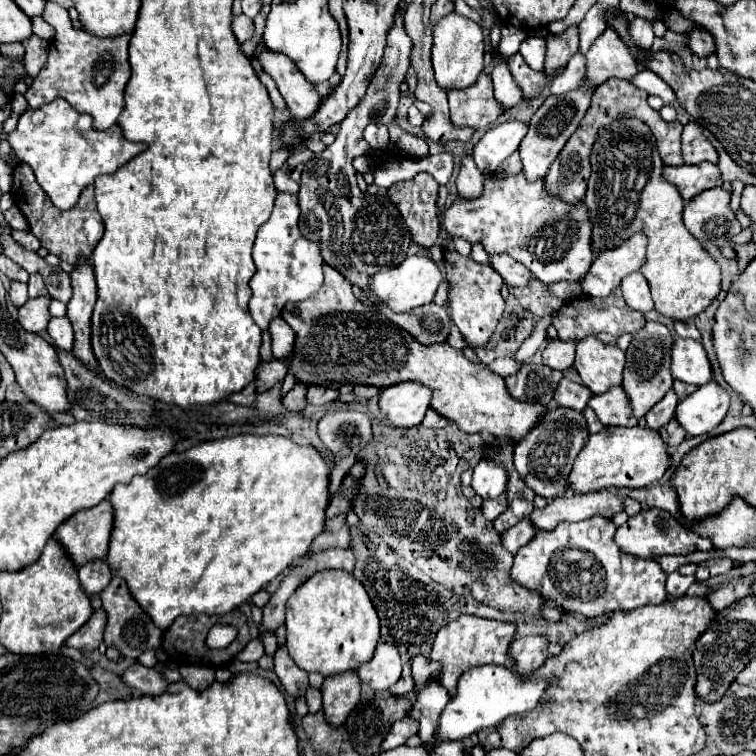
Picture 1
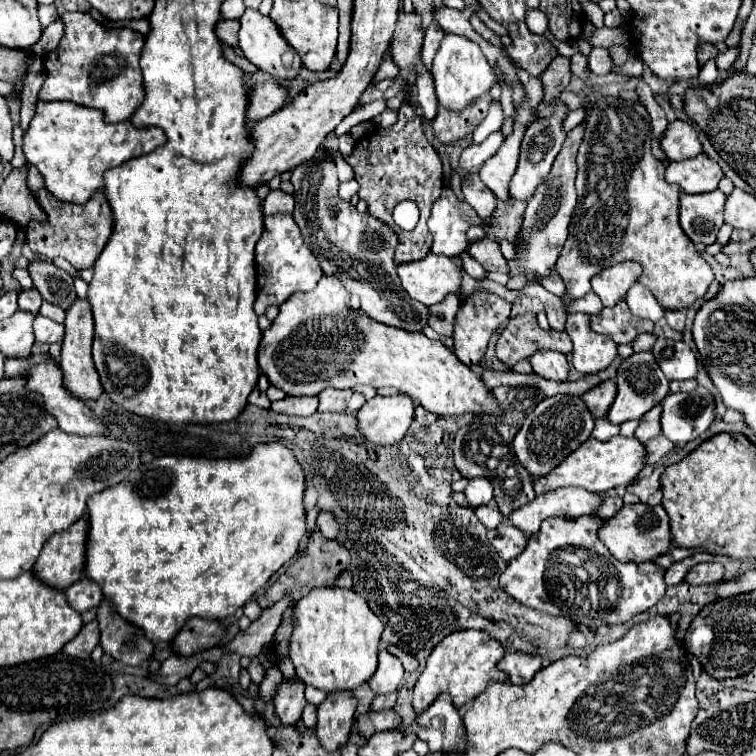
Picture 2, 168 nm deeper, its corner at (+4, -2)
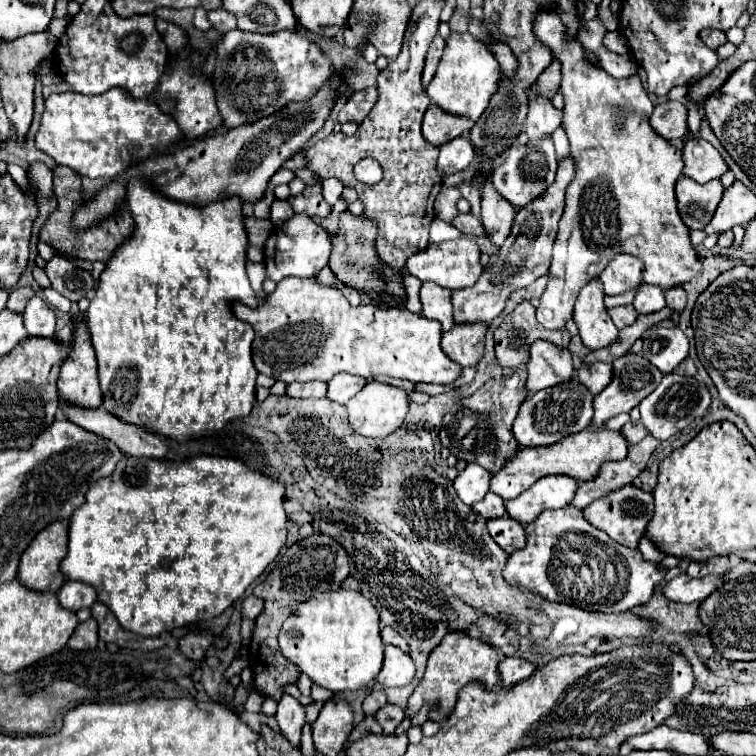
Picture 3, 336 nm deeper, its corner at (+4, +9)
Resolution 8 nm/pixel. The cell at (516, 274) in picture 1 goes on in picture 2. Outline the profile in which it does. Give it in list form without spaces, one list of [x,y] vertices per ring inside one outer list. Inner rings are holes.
[[[482,239],[482,241],[476,241],[468,247],[468,253],[490,273],[490,271],[496,271],[496,273],[504,273],[504,275],[510,275],[510,267],[508,267],[508,261],[504,259],[504,255],[500,253],[500,245],[490,241],[490,239]]]

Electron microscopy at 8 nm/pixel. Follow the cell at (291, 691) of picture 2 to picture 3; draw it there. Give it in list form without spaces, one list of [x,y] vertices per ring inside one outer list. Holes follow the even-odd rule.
[[[282,696],[282,700],[278,702],[276,720],[280,724],[280,732],[288,738],[288,742],[294,748],[300,748],[302,726],[306,724],[304,706],[296,698],[292,698],[292,696]]]

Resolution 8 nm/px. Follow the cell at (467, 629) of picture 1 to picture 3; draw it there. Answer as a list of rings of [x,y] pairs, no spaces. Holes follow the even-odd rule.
[[[450,632],[444,636],[444,640],[432,650],[432,656],[428,658],[426,674],[422,682],[416,686],[408,700],[408,714],[414,716],[422,706],[434,706],[434,710],[428,712],[428,720],[440,722],[450,716],[456,704],[456,694],[460,688],[464,688],[468,682],[480,682],[486,690],[494,690],[500,684],[498,676],[498,664],[504,660],[502,652],[496,652],[494,648],[488,648],[488,644],[480,644],[480,640],[472,640],[470,636],[464,636],[464,632]]]

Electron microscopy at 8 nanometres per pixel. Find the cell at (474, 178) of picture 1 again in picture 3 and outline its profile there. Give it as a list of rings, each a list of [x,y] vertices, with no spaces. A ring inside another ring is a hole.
[[[488,184],[482,192],[482,224],[488,232],[488,238],[492,244],[502,246],[506,238],[510,236],[512,222],[516,216],[516,208],[508,204],[494,188]]]

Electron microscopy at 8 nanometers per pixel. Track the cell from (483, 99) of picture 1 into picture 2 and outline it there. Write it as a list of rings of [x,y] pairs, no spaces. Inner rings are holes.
[[[484,93],[480,95],[468,109],[464,111],[450,111],[440,107],[438,117],[432,121],[432,131],[434,137],[440,143],[454,143],[458,139],[464,139],[472,135],[476,125],[484,119],[490,107],[490,95]]]

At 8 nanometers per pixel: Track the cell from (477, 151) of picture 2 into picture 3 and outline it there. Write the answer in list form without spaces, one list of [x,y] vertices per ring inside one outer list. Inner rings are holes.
[[[460,136],[460,138],[454,138],[454,140],[446,142],[444,146],[440,146],[436,172],[444,180],[444,178],[448,178],[452,174],[458,174],[464,168],[468,168],[468,164],[472,160],[474,160],[474,148],[472,148],[468,138]]]

